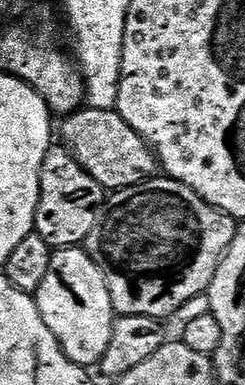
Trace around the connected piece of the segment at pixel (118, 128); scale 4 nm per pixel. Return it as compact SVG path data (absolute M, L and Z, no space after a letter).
M88 106L67 115L61 122L64 123L58 126L59 141L105 191L115 192L137 186L157 173L155 152L148 147L146 140L142 140L142 136L138 136L138 132L134 132L134 128L130 128L130 124L126 124L126 120L122 120L116 109Z

